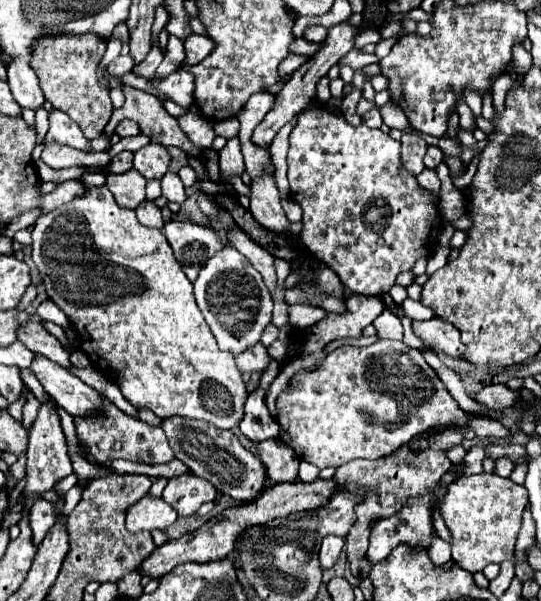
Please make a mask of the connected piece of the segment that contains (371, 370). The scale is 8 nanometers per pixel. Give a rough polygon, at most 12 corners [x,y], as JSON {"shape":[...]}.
{"shape":[[401,341],[341,345],[279,397],[279,441],[319,469],[391,455],[461,411]]}

